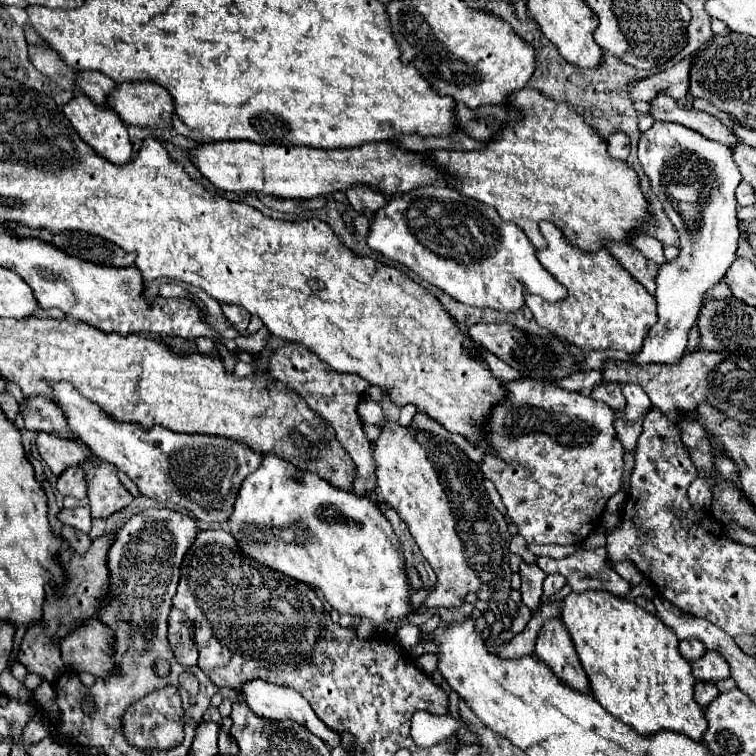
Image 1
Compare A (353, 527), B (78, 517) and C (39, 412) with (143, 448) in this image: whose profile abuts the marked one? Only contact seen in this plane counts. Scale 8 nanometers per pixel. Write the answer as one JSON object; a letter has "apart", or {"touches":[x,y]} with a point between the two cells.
{"A":{"touches":[241,485]},"B":"apart","C":{"touches":[64,417]}}

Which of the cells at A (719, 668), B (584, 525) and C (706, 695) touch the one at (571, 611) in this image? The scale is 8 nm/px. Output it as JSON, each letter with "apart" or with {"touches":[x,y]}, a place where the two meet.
{"A":{"touches":[692,672]},"B":"apart","C":{"touches":[694,698]}}

